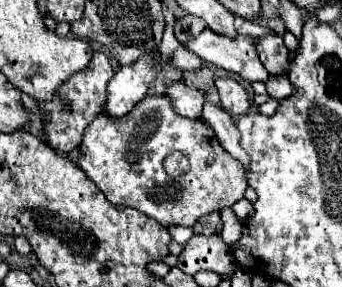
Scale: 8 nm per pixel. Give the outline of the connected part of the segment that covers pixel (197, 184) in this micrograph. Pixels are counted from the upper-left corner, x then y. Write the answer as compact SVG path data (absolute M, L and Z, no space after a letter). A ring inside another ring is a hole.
M164 95L144 97L132 109L132 113L128 113L128 117L122 117L116 121L108 117L96 117L84 131L84 141L80 143L80 149L78 149L78 165L114 207L138 209L140 213L156 219L164 227L168 225L192 227L202 215L220 211L224 207L232 207L238 199L244 197L244 191L248 187L244 181L242 165L218 145L212 129L208 125L202 125L200 119L178 117L172 111L170 99ZM172 151L182 151L190 159L190 171L176 179L166 175L162 165L164 157Z

